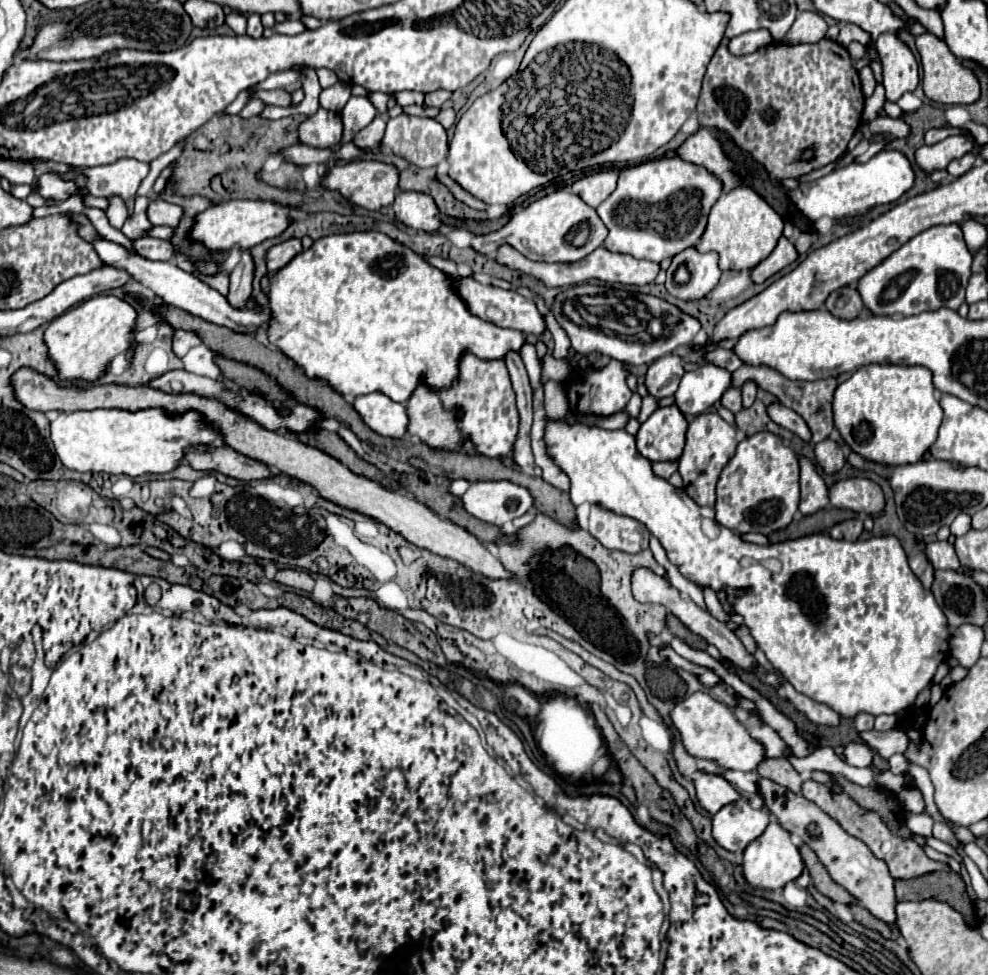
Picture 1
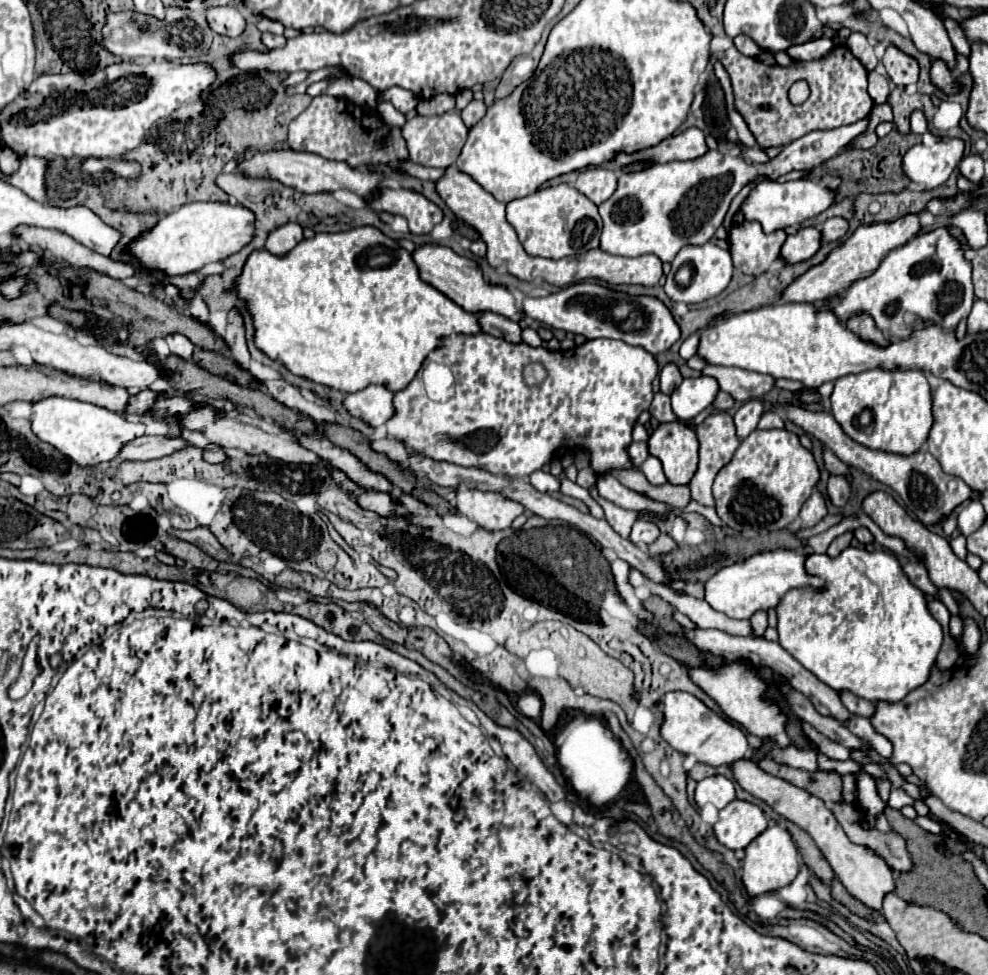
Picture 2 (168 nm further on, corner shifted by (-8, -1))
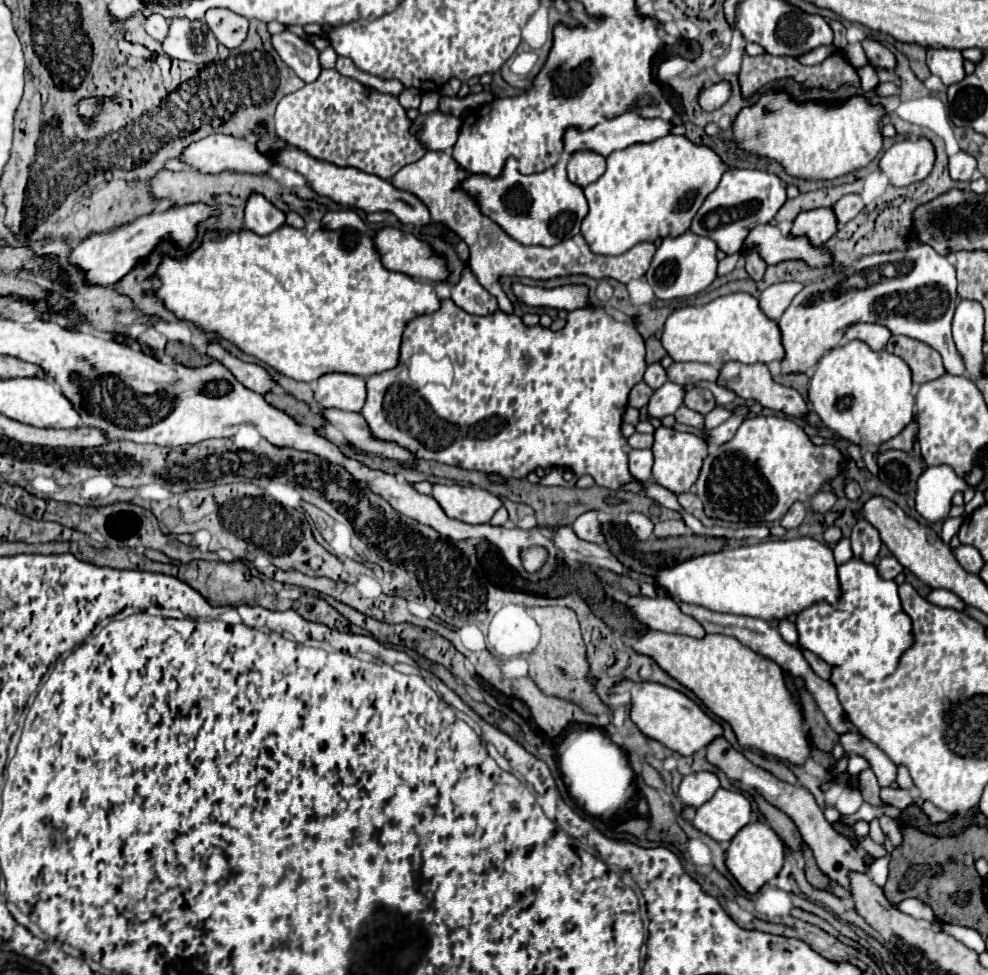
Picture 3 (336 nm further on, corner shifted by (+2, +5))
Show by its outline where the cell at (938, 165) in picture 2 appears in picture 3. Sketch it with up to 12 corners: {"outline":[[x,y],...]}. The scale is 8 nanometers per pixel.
{"outline":[[927,138],[901,140],[879,168],[893,186],[925,180],[935,164]]}

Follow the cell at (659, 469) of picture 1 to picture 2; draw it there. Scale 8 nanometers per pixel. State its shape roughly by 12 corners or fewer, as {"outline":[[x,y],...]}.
{"outline":[[659,458],[643,462],[641,472],[653,486],[667,482]]}

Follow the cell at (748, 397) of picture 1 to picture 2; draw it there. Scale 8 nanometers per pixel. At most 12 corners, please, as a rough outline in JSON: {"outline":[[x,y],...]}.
{"outline":[[757,400],[743,404],[735,416],[737,438],[747,438],[763,414]]}

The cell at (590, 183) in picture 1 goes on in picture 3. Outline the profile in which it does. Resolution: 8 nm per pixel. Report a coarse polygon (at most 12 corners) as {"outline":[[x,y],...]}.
{"outline":[[575,152],[567,164],[569,182],[585,188],[605,172],[605,158]]}

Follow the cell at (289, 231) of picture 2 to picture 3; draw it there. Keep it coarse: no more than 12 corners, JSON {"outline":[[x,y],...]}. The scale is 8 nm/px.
{"outline":[[261,194],[245,208],[245,228],[267,236],[285,224],[285,214]]}

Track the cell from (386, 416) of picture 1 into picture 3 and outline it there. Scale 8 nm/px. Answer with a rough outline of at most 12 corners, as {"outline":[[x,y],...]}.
{"outline":[[353,374],[321,376],[315,400],[325,408],[361,412],[365,378]]}

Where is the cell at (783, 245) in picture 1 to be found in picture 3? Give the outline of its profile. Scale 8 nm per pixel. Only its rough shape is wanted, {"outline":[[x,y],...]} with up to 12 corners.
{"outline":[[831,208],[801,212],[791,236],[821,246],[837,230]]}

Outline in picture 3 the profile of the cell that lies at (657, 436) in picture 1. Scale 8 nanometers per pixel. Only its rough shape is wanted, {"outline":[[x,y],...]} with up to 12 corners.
{"outline":[[659,426],[651,450],[655,482],[687,492],[707,456],[693,432]]}

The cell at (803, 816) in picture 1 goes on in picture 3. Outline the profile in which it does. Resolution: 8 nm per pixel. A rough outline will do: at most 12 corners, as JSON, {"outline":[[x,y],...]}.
{"outline":[[725,738],[707,760],[785,812],[817,866],[843,888],[865,856],[823,816],[813,794],[749,762]]}

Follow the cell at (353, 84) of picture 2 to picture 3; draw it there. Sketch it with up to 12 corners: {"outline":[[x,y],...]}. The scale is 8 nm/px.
{"outline":[[293,32],[271,36],[281,60],[303,82],[321,74],[315,46]]}

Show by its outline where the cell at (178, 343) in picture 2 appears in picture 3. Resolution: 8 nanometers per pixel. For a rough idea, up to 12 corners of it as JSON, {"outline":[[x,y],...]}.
{"outline":[[155,328],[137,338],[155,352],[163,352],[167,338]]}

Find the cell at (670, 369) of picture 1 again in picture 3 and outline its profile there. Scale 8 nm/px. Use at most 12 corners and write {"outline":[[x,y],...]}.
{"outline":[[659,362],[649,364],[645,378],[657,390],[667,382],[667,372]]}

